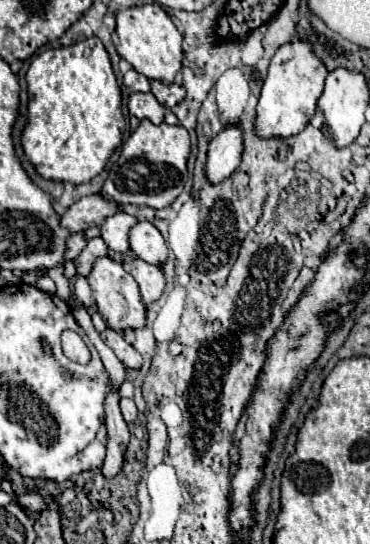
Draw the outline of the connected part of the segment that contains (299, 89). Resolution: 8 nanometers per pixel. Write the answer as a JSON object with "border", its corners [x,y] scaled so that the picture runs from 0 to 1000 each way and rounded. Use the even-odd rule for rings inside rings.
{"border":[[[822,75],[762,83],[730,112],[724,138],[692,197],[692,248],[708,256],[784,256],[805,248],[849,215],[854,186],[876,167],[886,131]]]}

